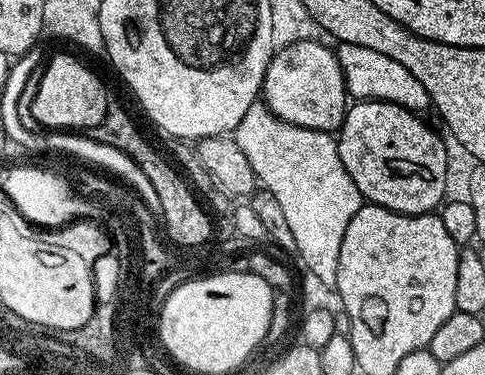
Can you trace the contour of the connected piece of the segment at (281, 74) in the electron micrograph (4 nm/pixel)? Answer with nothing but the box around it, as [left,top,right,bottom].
[260,39,348,134]

